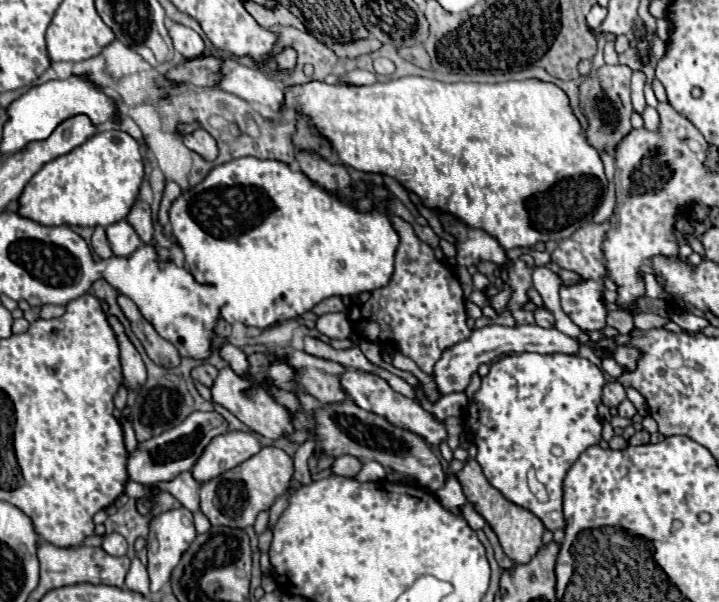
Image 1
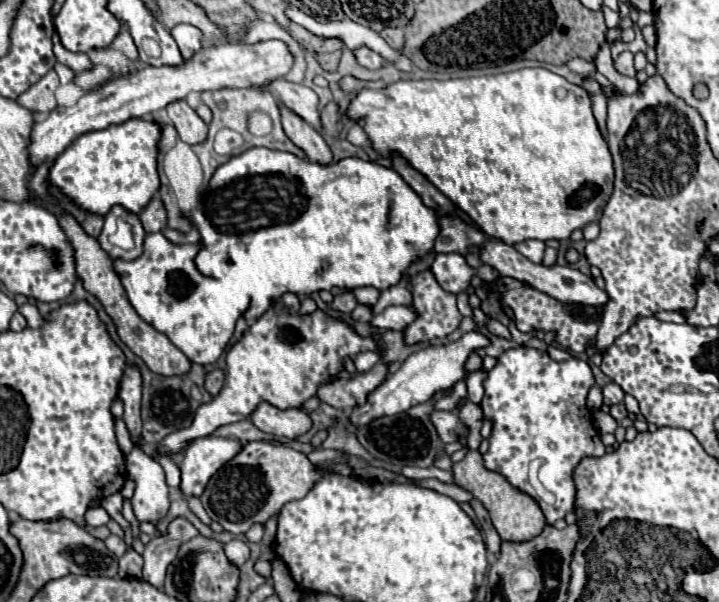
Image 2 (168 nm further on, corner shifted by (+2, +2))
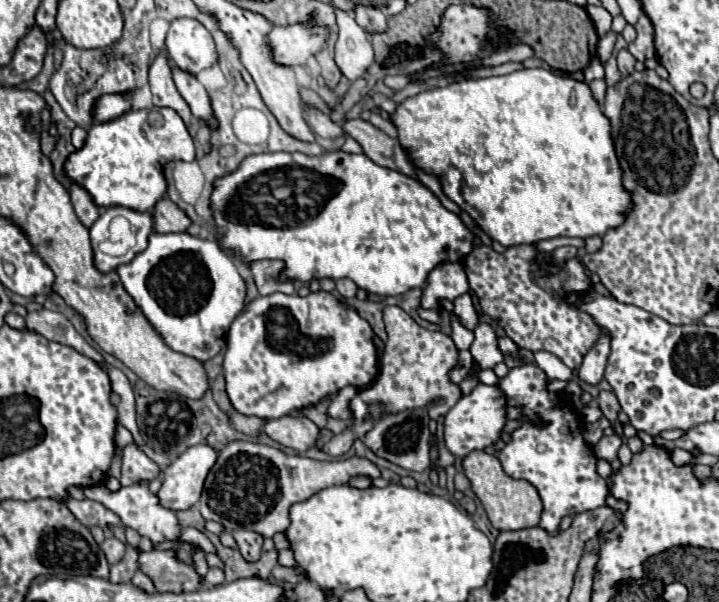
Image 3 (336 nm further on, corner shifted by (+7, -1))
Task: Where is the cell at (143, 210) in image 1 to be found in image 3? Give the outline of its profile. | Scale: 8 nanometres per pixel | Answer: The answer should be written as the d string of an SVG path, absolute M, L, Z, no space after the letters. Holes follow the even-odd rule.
M167 197L155 205L153 219L155 219L157 233L181 233L181 231L187 231L187 227L191 225L191 219L187 217L187 213L181 211Z

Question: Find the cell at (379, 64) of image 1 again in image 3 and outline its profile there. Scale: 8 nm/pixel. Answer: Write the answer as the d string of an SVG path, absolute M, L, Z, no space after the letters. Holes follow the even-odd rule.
M335 7L335 17L339 27L339 37L335 43L335 63L349 81L355 81L373 63L373 47L367 31L355 23L349 11Z

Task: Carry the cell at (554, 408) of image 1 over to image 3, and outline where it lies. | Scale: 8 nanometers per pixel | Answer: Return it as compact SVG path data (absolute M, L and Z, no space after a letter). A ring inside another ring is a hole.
M519 365L509 371L507 377L499 379L507 403L511 407L523 405L523 427L513 431L511 443L499 451L499 461L507 475L525 479L537 487L543 499L543 515L539 527L551 535L559 533L559 523L565 515L591 511L605 505L609 495L607 483L599 477L595 465L597 459L593 449L583 439L583 425L579 417L567 409L561 395L547 391L547 375L537 365Z

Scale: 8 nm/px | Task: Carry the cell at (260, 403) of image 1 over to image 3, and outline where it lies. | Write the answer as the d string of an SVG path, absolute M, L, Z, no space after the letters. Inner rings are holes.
M281 417L281 419L271 419L265 425L265 433L285 445L295 449L297 453L305 453L307 449L315 447L317 439L319 439L319 427L307 419L307 417Z

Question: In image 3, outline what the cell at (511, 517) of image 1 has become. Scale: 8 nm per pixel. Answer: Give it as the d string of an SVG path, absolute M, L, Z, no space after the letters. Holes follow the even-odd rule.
M471 451L463 459L465 475L471 481L471 487L475 495L479 497L489 521L493 527L499 531L517 531L517 529L527 529L527 527L537 527L539 517L541 517L541 497L537 489L523 479L513 479L505 475L499 459L491 453L485 451Z

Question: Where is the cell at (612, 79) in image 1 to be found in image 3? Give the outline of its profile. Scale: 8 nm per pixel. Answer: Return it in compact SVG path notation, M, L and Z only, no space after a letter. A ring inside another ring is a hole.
M621 49L619 55L617 55L617 63L619 63L619 71L621 75L629 75L633 69L635 69L635 57L627 51L627 49Z

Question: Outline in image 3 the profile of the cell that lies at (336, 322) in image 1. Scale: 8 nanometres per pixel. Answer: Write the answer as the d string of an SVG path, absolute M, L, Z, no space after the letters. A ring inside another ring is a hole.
M337 279L337 291L339 291L341 297L351 299L357 293L357 285L351 279Z

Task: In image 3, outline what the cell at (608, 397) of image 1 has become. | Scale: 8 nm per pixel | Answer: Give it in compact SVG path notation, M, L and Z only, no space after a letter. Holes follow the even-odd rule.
M601 391L599 397L597 397L597 403L599 403L603 415L611 421L611 425L615 425L617 413L619 413L619 401L617 401L617 397L611 391Z

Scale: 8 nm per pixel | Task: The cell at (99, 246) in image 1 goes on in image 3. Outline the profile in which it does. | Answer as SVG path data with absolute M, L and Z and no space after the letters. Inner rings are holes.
M71 183L69 195L71 195L71 203L73 203L75 213L81 219L81 223L85 227L91 227L95 223L95 219L99 217L99 209L93 203L93 197L81 185L77 185L77 183Z

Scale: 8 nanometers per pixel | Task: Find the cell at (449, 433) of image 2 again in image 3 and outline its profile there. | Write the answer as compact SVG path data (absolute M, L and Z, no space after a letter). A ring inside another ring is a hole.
M479 383L469 395L463 395L457 401L457 405L445 415L443 441L455 457L465 457L475 449L493 447L499 441L505 423L507 423L507 403L503 403L501 389L495 385L491 387Z

